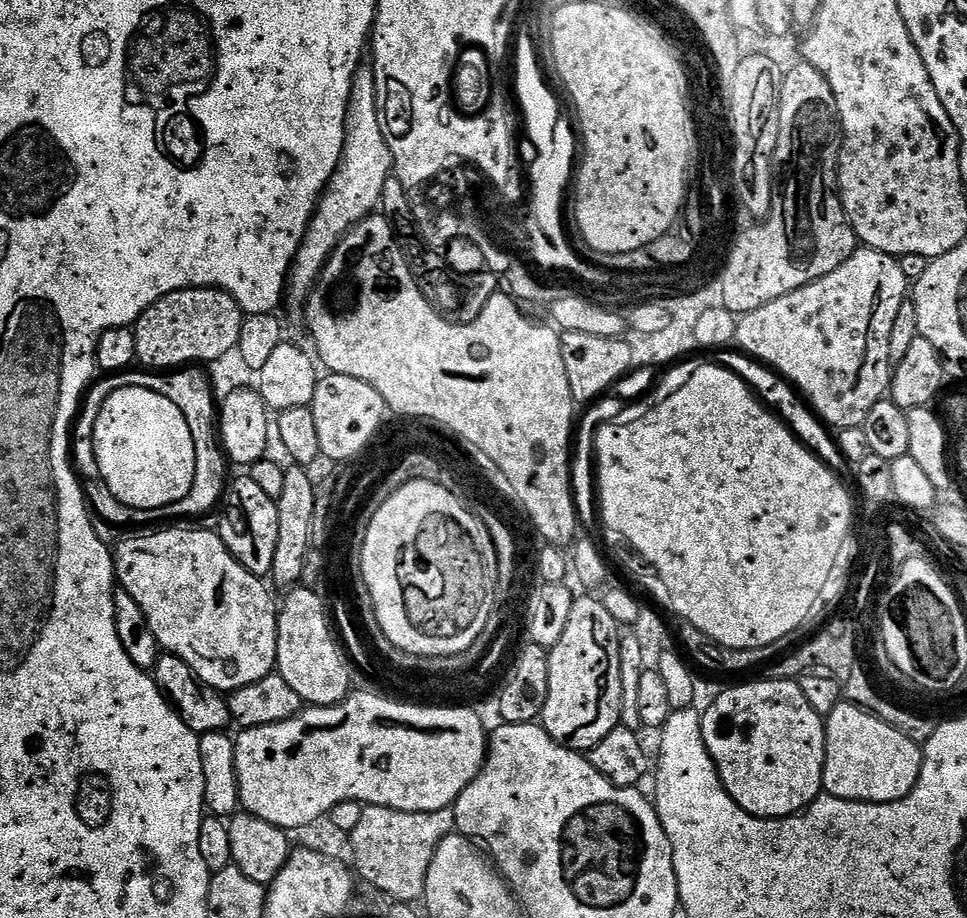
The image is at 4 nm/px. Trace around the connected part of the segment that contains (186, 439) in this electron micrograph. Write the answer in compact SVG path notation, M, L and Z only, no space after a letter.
M126 387L114 390L104 400L93 428L93 448L97 456L99 479L112 491L112 500L125 504L128 508L140 508L149 512L155 508L165 508L178 503L190 486L194 486L194 438L186 418L170 398L149 388Z

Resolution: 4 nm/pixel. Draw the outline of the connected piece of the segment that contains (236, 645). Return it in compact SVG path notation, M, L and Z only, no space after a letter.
M164 526L147 534L132 534L136 536L115 545L116 583L142 608L150 630L154 630L154 638L167 655L182 658L206 686L221 694L231 694L273 675L278 650L278 604L268 593L269 585L250 574L230 554L219 531L184 527L188 526Z

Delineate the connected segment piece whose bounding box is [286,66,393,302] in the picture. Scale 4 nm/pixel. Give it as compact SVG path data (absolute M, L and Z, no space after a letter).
M361 66L356 69L356 76L352 79L352 93L346 118L344 157L336 167L331 182L324 189L324 195L321 196L316 212L304 234L304 241L300 243L296 260L292 263L286 283L289 297L293 296L300 302L307 301L308 294L320 277L324 264L331 258L333 250L340 245L347 232L379 209L382 186L386 186L392 175L390 146L386 146L386 138L378 122L376 79L371 67Z

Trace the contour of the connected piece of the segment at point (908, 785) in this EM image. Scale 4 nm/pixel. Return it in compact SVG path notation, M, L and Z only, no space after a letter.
M842 702L826 717L824 726L824 787L829 796L861 800L867 804L898 802L914 790L920 777L924 754L902 730L894 730L857 704Z

